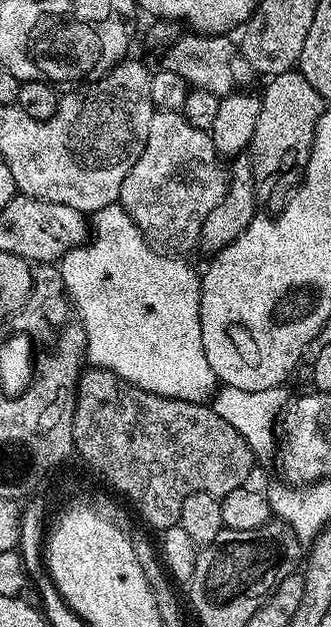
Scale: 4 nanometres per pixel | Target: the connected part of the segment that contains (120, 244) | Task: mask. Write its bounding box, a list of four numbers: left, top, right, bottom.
[58,202,218,404]

